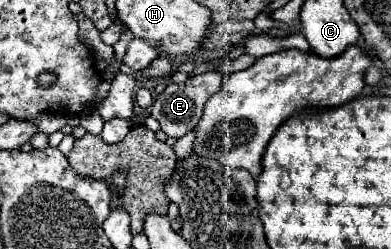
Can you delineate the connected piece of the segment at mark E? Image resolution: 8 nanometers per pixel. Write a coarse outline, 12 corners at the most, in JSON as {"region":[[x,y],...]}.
{"region":[[218,72],[168,84],[150,116],[170,138],[198,124]]}

